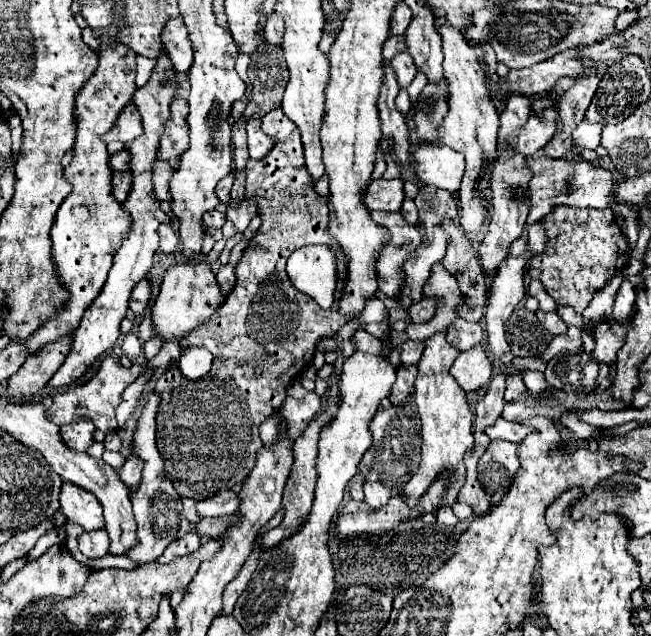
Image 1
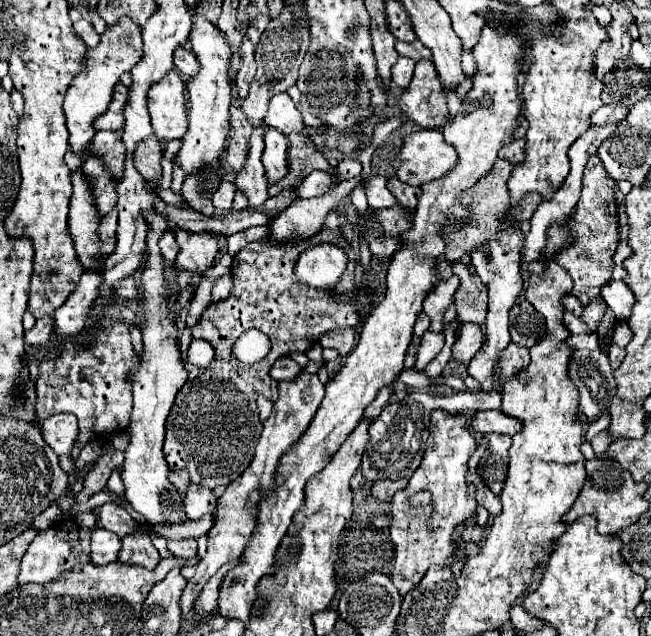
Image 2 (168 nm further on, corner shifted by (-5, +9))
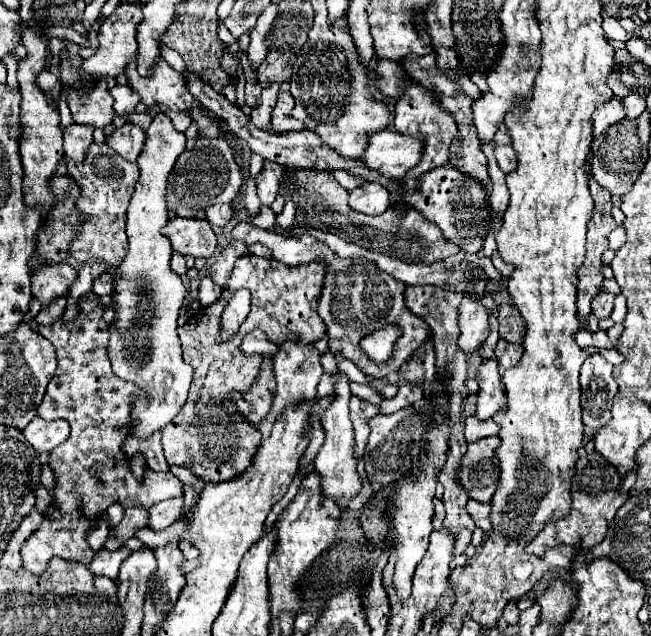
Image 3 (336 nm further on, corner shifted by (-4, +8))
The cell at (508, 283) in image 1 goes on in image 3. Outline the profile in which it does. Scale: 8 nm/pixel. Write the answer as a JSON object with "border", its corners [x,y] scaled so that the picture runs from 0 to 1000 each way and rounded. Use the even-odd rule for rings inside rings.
{"border":[[[951,156],[920,165],[920,171],[911,178],[911,219],[920,215],[939,197],[951,193],[957,184],[960,184],[960,171],[954,168]]]}

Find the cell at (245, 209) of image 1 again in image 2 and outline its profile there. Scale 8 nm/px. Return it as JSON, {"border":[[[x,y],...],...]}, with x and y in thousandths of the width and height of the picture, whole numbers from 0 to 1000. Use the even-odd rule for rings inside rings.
{"border":[[[402,195],[387,208],[381,223],[378,258],[363,274],[363,283],[359,283],[363,296],[381,308],[381,321],[390,327],[402,327],[402,321],[412,314],[412,289],[399,255],[399,245],[406,236],[406,208],[409,208],[409,195]]]}

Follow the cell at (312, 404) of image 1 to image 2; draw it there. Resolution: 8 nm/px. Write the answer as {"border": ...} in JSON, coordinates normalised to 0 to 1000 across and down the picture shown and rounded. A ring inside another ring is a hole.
{"border":[[[436,560],[421,569],[421,575],[415,579],[415,591],[424,591],[427,597],[452,597],[461,582],[464,579],[445,560]]]}

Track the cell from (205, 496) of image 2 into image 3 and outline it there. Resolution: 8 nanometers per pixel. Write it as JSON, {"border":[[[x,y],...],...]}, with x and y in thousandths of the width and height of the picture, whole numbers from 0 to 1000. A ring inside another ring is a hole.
{"border":[[[281,778],[266,781],[260,788],[247,788],[247,794],[235,794],[235,800],[229,800],[232,807],[229,829],[238,835],[260,829],[263,822],[278,816],[278,800],[281,800]]]}

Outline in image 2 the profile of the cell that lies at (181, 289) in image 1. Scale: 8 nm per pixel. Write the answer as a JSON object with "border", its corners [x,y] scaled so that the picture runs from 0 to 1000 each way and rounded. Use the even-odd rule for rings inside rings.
{"border":[[[264,358],[264,368],[276,387],[276,399],[267,412],[270,428],[289,425],[295,431],[313,431],[320,421],[326,421],[335,399],[335,377],[326,365],[292,365],[283,358]]]}

